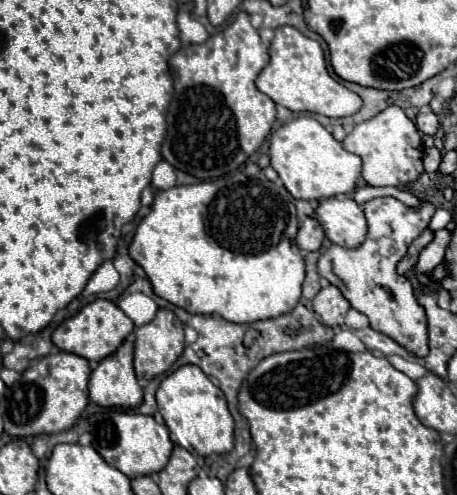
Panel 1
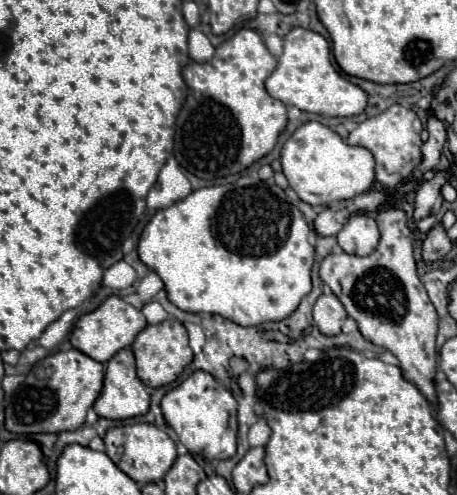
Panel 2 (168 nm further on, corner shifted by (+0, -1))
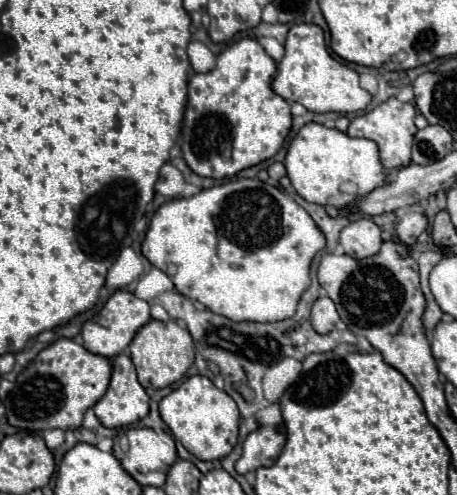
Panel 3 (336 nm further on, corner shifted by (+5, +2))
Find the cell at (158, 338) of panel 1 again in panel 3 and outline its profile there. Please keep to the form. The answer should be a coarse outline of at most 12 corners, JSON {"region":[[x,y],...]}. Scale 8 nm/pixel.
{"region":[[148,321],[130,343],[138,381],[168,387],[194,363],[188,329]]}

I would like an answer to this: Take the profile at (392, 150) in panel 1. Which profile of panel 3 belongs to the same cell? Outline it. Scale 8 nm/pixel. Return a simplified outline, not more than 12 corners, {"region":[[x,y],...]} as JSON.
{"region":[[396,97],[356,117],[350,137],[378,145],[384,169],[412,163],[416,109]]}

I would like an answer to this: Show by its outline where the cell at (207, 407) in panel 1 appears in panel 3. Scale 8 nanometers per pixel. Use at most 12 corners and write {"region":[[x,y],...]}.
{"region":[[192,375],[160,401],[176,441],[202,461],[238,439],[234,399]]}

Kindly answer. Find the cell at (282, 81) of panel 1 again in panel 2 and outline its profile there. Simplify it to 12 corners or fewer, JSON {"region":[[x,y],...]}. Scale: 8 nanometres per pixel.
{"region":[[293,28],[267,78],[287,106],[355,116],[367,92],[329,60],[329,42]]}

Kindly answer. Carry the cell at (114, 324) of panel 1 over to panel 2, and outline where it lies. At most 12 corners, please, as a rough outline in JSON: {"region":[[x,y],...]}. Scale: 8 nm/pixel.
{"region":[[119,296],[77,320],[73,348],[109,362],[147,326]]}

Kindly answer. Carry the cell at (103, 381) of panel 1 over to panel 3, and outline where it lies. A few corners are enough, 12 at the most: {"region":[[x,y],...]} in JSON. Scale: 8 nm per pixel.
{"region":[[116,355],[104,397],[92,407],[106,427],[148,415],[150,397],[128,355]]}

